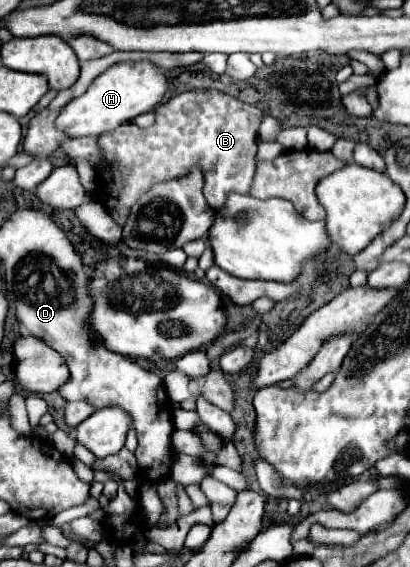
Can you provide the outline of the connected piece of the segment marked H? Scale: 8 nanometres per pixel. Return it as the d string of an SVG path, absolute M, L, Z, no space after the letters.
M136 60L136 62L118 62L106 68L100 76L94 78L94 82L88 86L88 90L64 106L62 114L58 116L56 124L60 130L76 136L100 136L102 132L114 130L120 124L132 122L136 116L146 114L154 110L154 106L162 100L162 96L168 90L168 78L150 60Z

